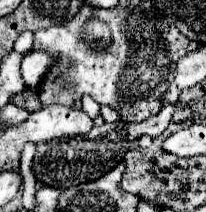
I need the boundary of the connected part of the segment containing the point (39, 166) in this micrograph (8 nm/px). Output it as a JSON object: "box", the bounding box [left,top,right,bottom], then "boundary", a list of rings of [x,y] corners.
{"box":[33,106,173,188],"boundary":[[[173,106],[163,108],[159,114],[147,118],[145,122],[103,122],[101,126],[93,126],[91,132],[87,136],[75,136],[75,138],[59,138],[59,140],[49,140],[43,142],[33,158],[33,174],[37,178],[37,182],[45,184],[45,186],[53,186],[53,188],[67,188],[67,186],[75,186],[79,182],[91,182],[103,174],[107,174],[107,170],[113,170],[123,154],[127,150],[133,148],[135,140],[143,134],[149,136],[159,136],[161,132],[165,132],[169,120],[173,116]]]}

